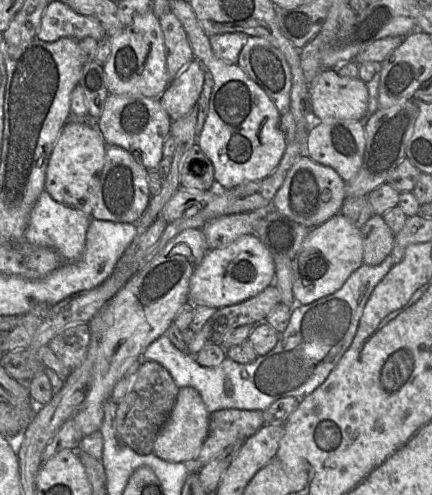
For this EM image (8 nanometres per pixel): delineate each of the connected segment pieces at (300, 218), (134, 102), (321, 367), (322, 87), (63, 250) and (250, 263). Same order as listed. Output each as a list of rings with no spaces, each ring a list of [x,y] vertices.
[[[302,155],[289,169],[272,206],[290,220],[311,229],[340,213],[345,200],[345,181],[339,174],[333,168]]]
[[[110,93],[97,127],[107,144],[125,149],[144,168],[155,170],[163,159],[163,144],[170,135],[171,119],[158,98]]]
[[[388,255],[378,265],[362,264],[346,280],[343,286],[331,295],[323,297],[308,305],[295,305],[291,312],[289,324],[279,335],[276,346],[266,355],[258,356],[252,363],[239,364],[228,357],[216,367],[203,367],[189,353],[180,352],[166,335],[147,346],[140,360],[154,361],[165,367],[175,384],[196,389],[209,414],[223,409],[264,411],[276,401],[295,397],[303,399],[321,386],[340,359],[351,346],[357,333],[360,318],[376,285],[393,267],[392,255]]]
[[[322,70],[309,85],[310,110],[315,120],[358,120],[367,117],[369,93],[360,78]]]
[[[43,191],[31,211],[24,238],[30,245],[53,249],[64,262],[74,262],[83,255],[90,218],[91,215],[60,204]]]
[[[255,235],[239,237],[223,248],[208,250],[190,280],[189,302],[215,309],[252,298],[275,281],[275,262],[270,251]]]

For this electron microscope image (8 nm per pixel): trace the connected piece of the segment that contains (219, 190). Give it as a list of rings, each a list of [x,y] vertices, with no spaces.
[[[215,182],[210,190],[179,188],[162,208],[160,215],[167,223],[171,223],[185,215],[191,208],[202,208],[221,196],[228,189]]]

